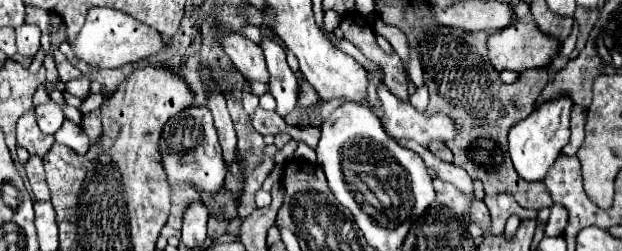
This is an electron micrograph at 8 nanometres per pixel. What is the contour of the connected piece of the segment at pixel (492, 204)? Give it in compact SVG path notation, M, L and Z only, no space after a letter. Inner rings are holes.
M510 195L484 197L484 203L488 205L490 215L492 215L492 223L490 223L490 229L488 229L488 233L492 233L492 235L504 233L504 223L510 215L518 215L520 219L536 219L534 211L520 209L520 205L516 205L514 197L510 197Z

